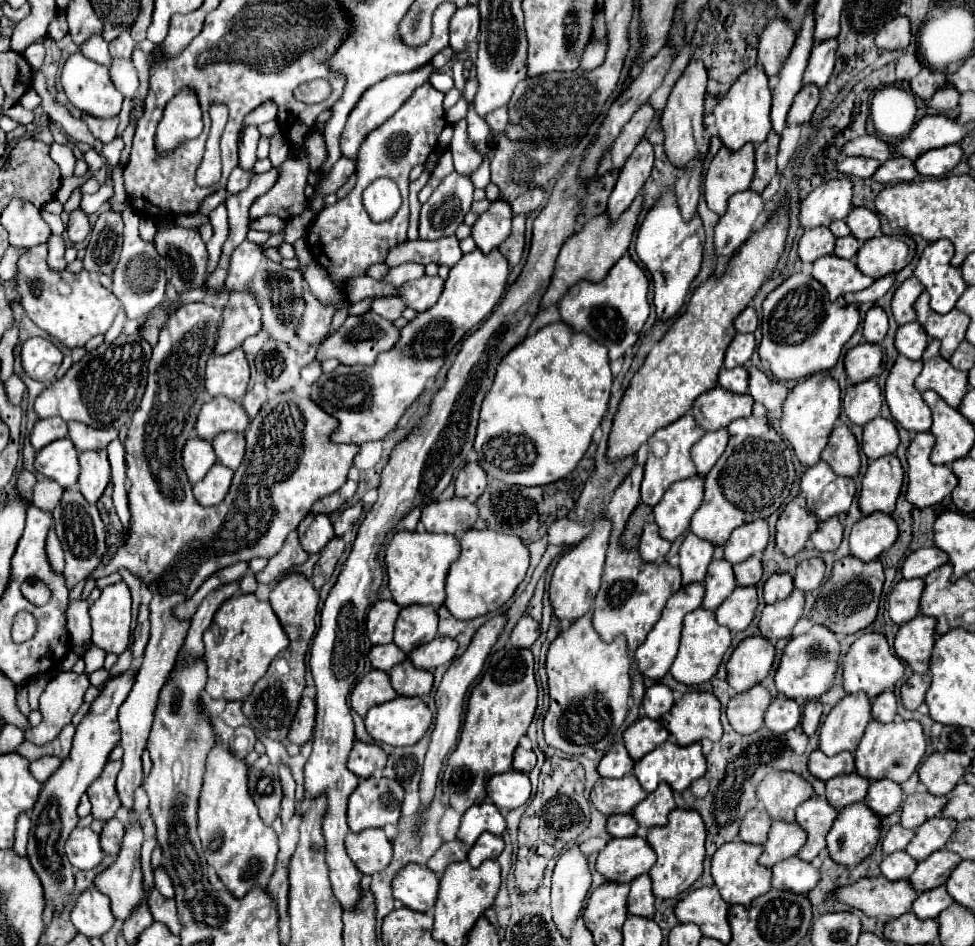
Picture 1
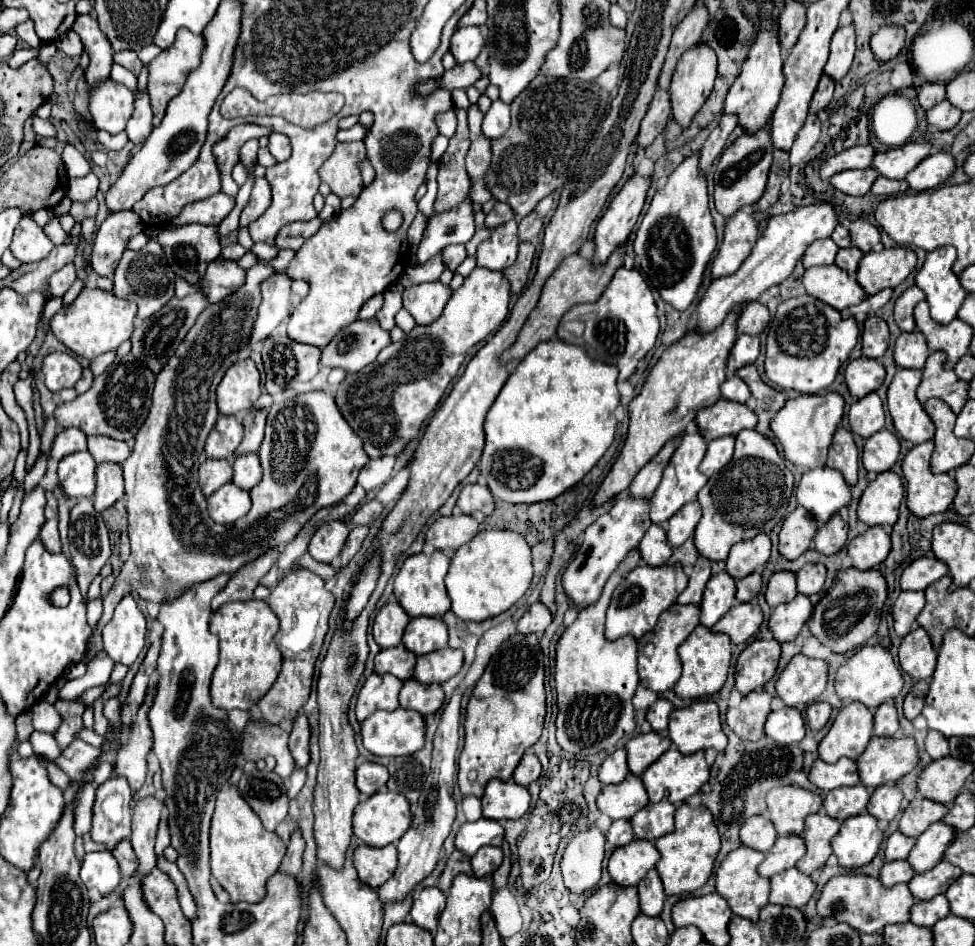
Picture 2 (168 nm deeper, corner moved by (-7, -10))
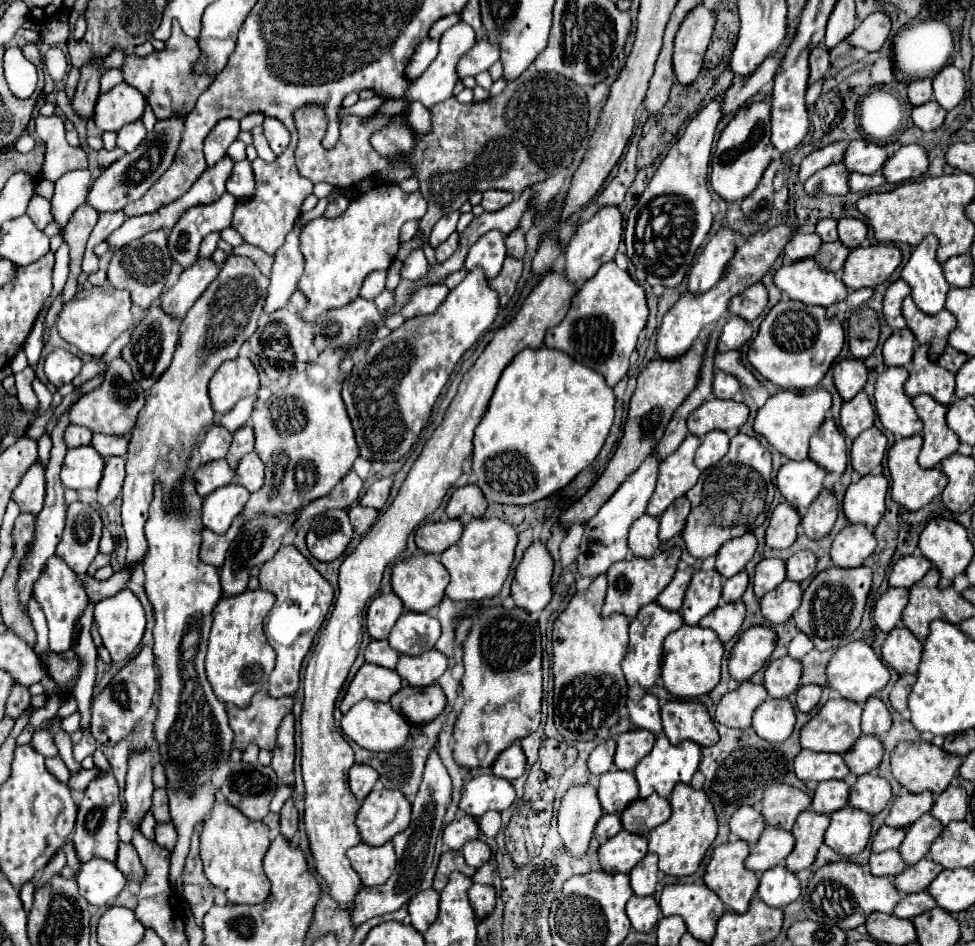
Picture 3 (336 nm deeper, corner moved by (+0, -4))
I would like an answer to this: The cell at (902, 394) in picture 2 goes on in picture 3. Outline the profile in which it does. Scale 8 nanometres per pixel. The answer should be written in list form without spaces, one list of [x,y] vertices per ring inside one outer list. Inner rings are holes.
[[[886,368],[876,380],[876,412],[886,430],[896,436],[914,436],[922,430],[922,422],[914,412],[910,398],[904,394],[906,368]]]

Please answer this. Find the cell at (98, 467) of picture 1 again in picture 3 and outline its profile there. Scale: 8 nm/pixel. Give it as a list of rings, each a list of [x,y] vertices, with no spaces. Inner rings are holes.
[[[108,458],[106,462],[106,468],[104,468],[104,476],[102,476],[102,482],[98,486],[98,502],[102,508],[106,508],[106,504],[114,502],[116,496],[120,494],[122,490],[122,482],[124,482],[124,476],[126,476],[126,458]]]

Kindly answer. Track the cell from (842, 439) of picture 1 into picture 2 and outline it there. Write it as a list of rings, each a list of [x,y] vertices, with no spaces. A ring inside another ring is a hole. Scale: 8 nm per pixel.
[[[839,428],[833,436],[833,444],[829,448],[827,466],[839,470],[849,486],[857,484],[859,474],[859,450],[855,446],[853,434],[845,428]]]

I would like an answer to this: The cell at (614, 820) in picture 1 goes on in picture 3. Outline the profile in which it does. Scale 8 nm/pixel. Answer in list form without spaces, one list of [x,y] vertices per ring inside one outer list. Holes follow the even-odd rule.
[[[604,814],[604,816],[598,820],[594,834],[602,836],[602,838],[612,838],[612,836],[616,836],[620,830],[622,830],[620,818],[618,818],[618,816],[608,816],[608,814]]]

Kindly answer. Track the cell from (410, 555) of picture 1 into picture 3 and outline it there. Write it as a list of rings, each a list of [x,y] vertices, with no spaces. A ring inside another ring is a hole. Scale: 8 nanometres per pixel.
[[[434,554],[400,560],[392,568],[392,590],[410,612],[428,612],[444,598],[450,574]]]

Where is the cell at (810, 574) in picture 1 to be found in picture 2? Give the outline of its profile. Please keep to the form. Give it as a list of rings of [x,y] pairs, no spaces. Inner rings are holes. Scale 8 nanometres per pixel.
[[[805,564],[797,572],[797,590],[805,596],[821,592],[825,584],[825,566],[823,564]]]

